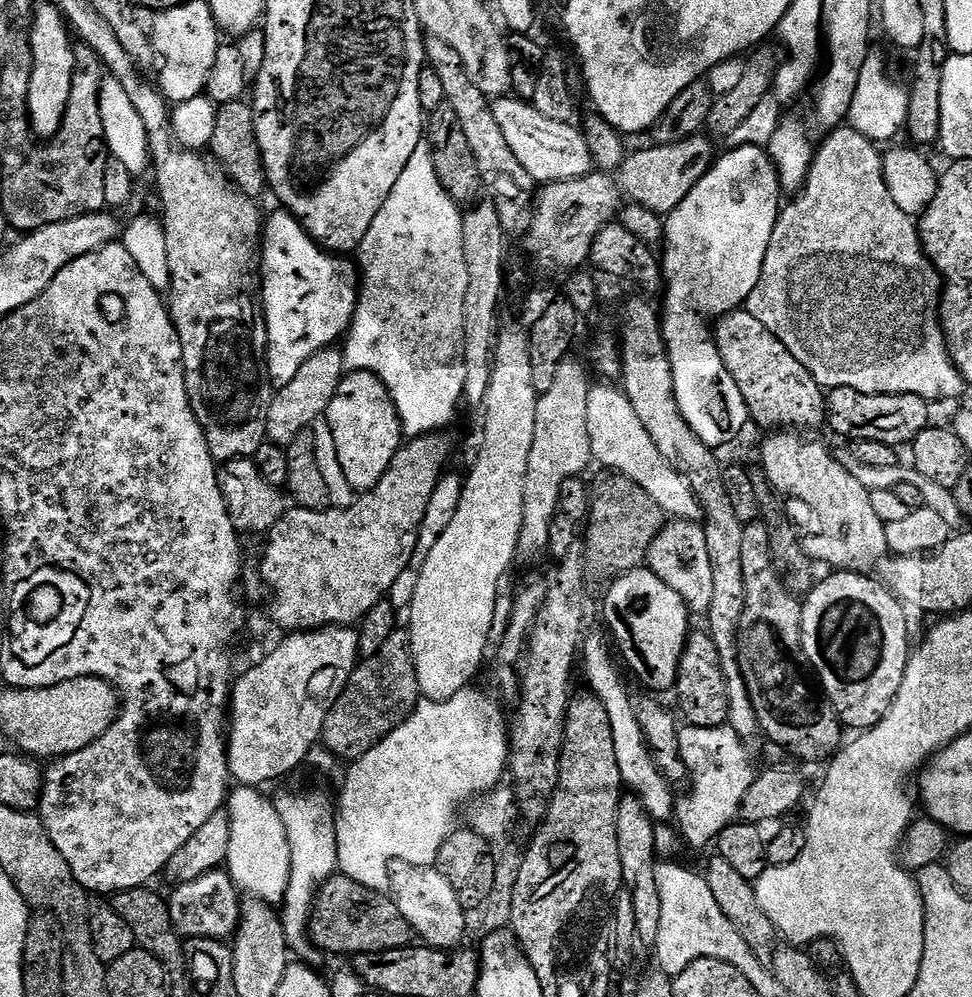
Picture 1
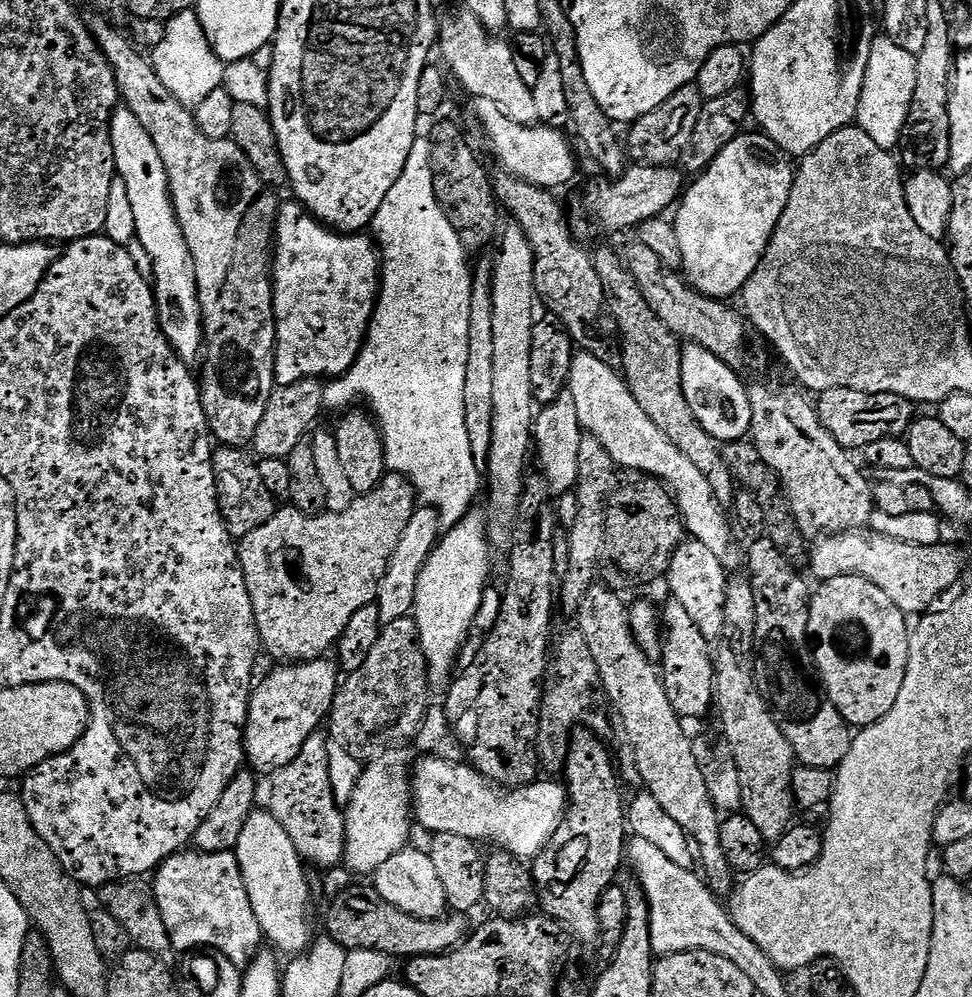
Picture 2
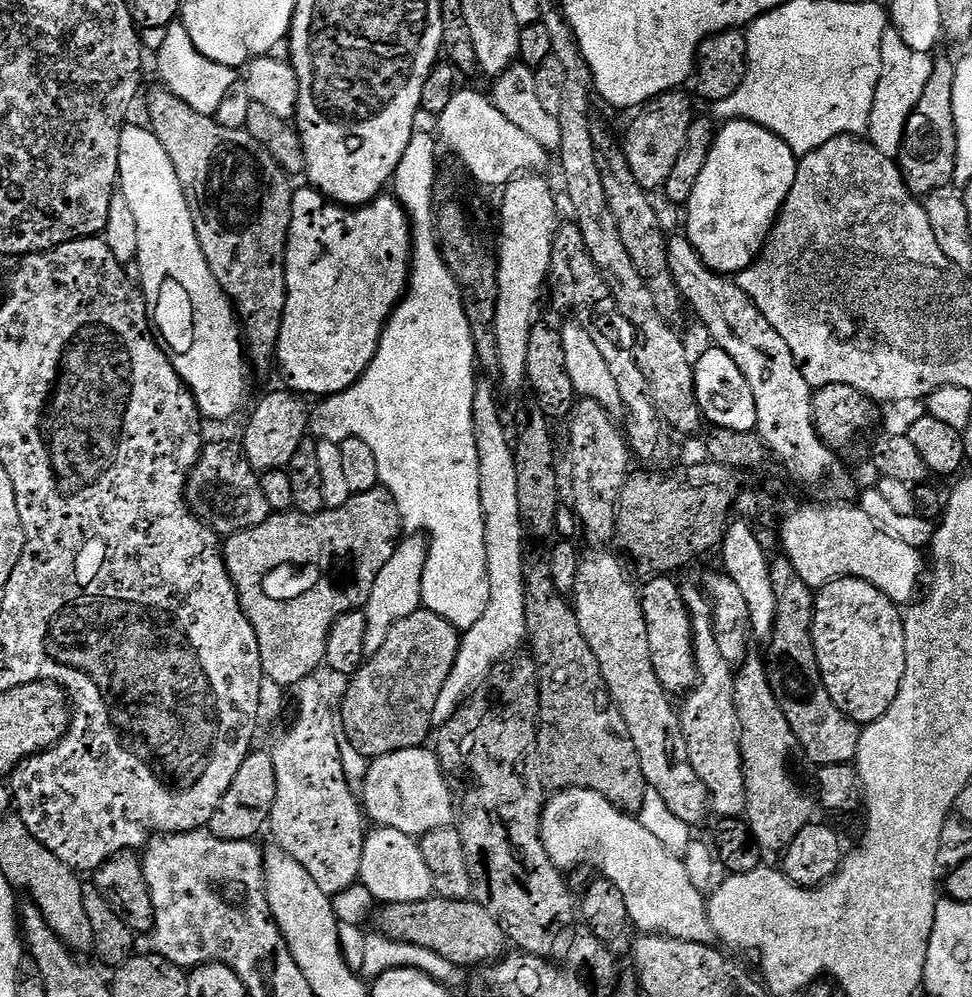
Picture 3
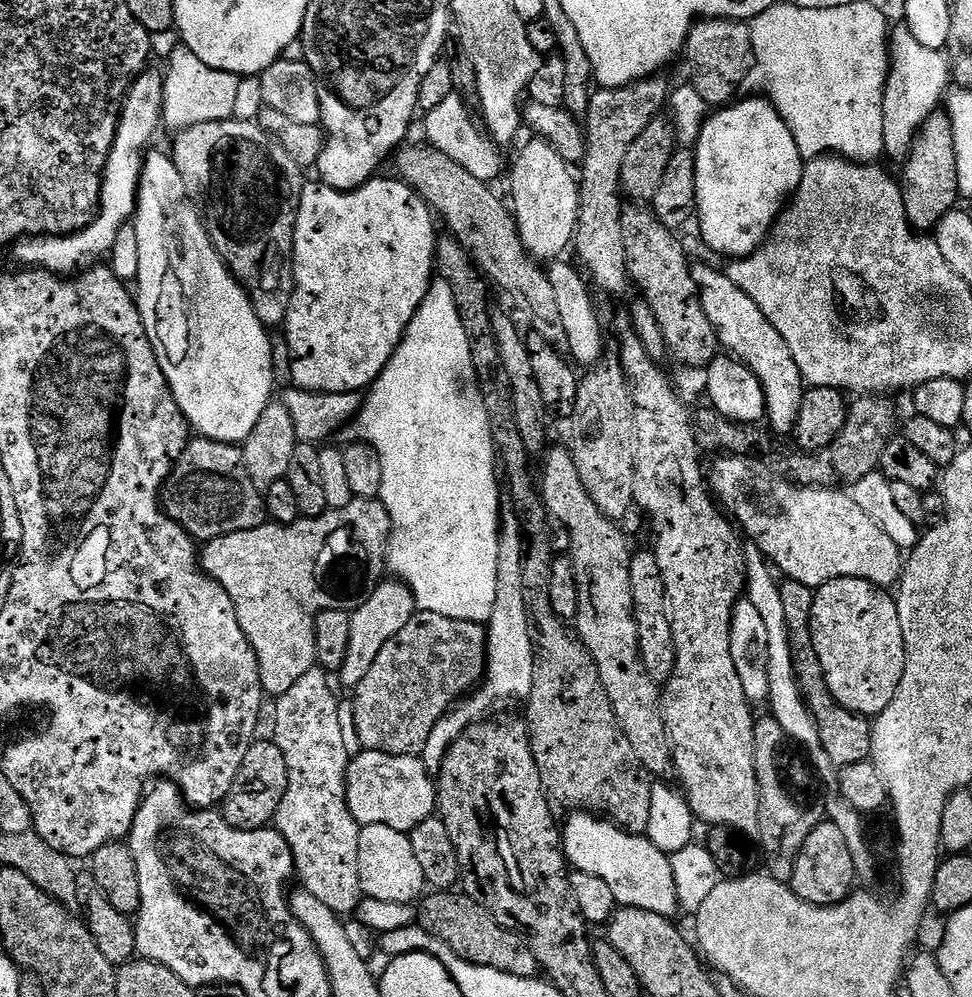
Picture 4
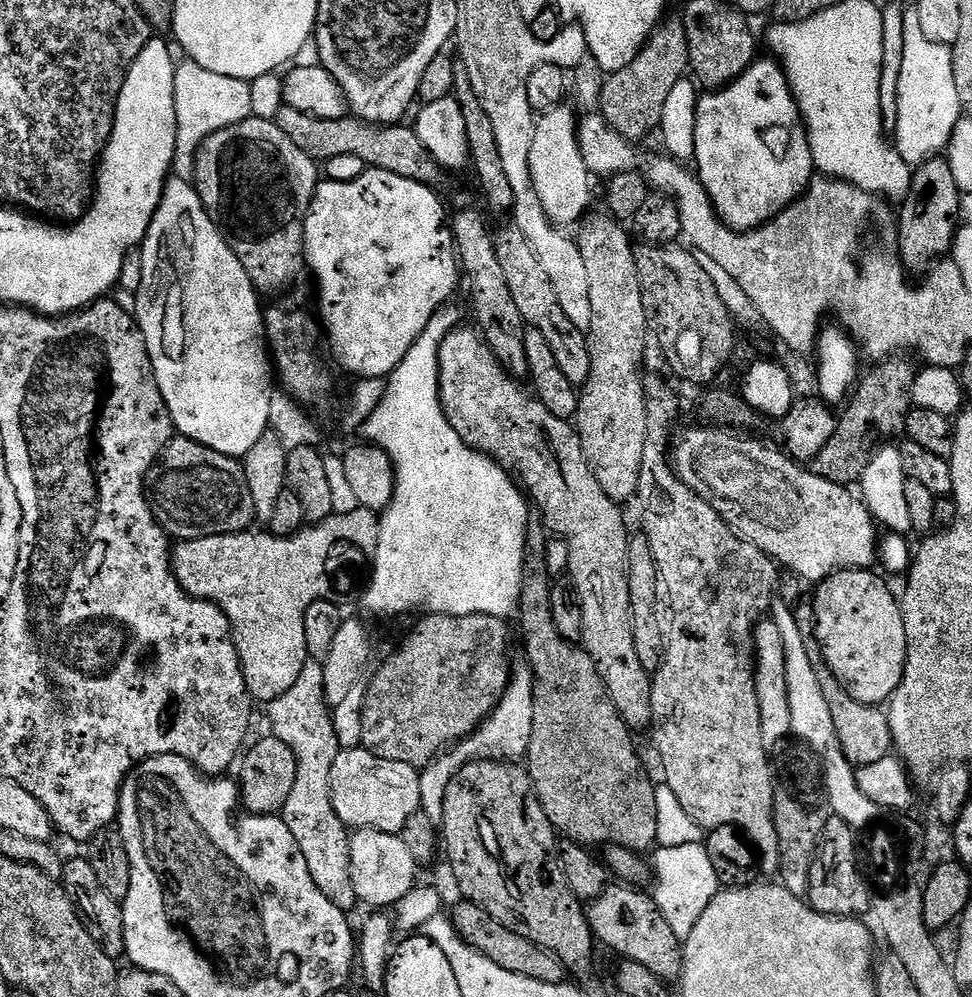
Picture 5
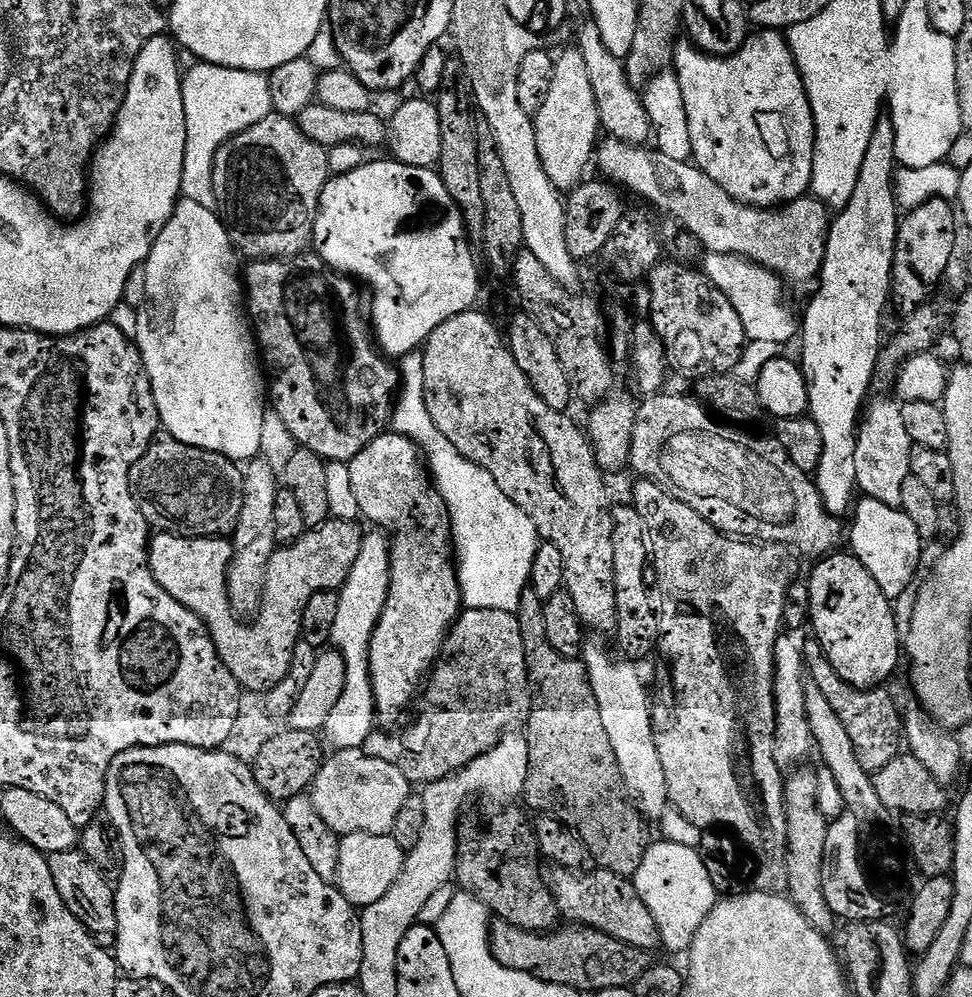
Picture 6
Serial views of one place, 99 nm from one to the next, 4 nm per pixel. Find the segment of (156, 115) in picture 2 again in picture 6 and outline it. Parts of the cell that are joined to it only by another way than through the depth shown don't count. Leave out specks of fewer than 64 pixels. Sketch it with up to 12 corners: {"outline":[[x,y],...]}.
{"outline":[[267,116],[214,158],[237,253],[313,243],[328,149]]}

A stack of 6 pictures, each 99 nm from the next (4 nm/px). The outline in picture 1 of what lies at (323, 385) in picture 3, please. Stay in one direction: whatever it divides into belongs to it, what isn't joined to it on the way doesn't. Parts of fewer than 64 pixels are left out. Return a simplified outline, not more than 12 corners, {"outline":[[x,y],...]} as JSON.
{"outline":[[276,210],[258,280],[268,383],[352,325],[362,277]]}

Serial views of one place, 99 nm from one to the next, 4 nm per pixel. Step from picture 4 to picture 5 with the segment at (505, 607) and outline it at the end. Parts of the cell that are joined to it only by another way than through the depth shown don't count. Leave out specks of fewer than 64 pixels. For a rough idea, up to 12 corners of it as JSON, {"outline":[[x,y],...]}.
{"outline":[[513,663],[491,716],[420,772],[420,807],[442,818],[446,786],[472,761],[527,757],[532,667]]}

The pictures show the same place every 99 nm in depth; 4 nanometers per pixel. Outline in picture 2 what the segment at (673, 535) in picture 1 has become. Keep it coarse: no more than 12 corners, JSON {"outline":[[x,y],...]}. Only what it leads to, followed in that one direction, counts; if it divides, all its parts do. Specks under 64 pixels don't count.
{"outline":[[702,542],[668,563],[671,599],[702,638],[719,641],[730,577]]}

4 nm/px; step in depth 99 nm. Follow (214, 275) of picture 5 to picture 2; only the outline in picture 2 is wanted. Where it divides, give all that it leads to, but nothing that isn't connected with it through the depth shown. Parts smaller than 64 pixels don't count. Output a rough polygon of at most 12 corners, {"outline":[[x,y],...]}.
{"outline":[[129,108],[112,113],[117,177],[152,259],[160,329],[185,362],[204,342],[194,262],[166,166]]}

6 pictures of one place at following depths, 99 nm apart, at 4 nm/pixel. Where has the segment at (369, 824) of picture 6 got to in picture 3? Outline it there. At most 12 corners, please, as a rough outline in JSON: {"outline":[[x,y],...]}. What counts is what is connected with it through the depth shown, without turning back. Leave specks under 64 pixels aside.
{"outline":[[431,747],[375,757],[367,819],[413,838],[458,808]]}

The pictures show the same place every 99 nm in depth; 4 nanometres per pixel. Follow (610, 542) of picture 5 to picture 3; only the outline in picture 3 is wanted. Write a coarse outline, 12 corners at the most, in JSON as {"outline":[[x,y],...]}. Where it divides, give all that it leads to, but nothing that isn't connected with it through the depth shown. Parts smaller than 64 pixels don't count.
{"outline":[[619,555],[580,561],[578,626],[649,788],[710,816]]}

